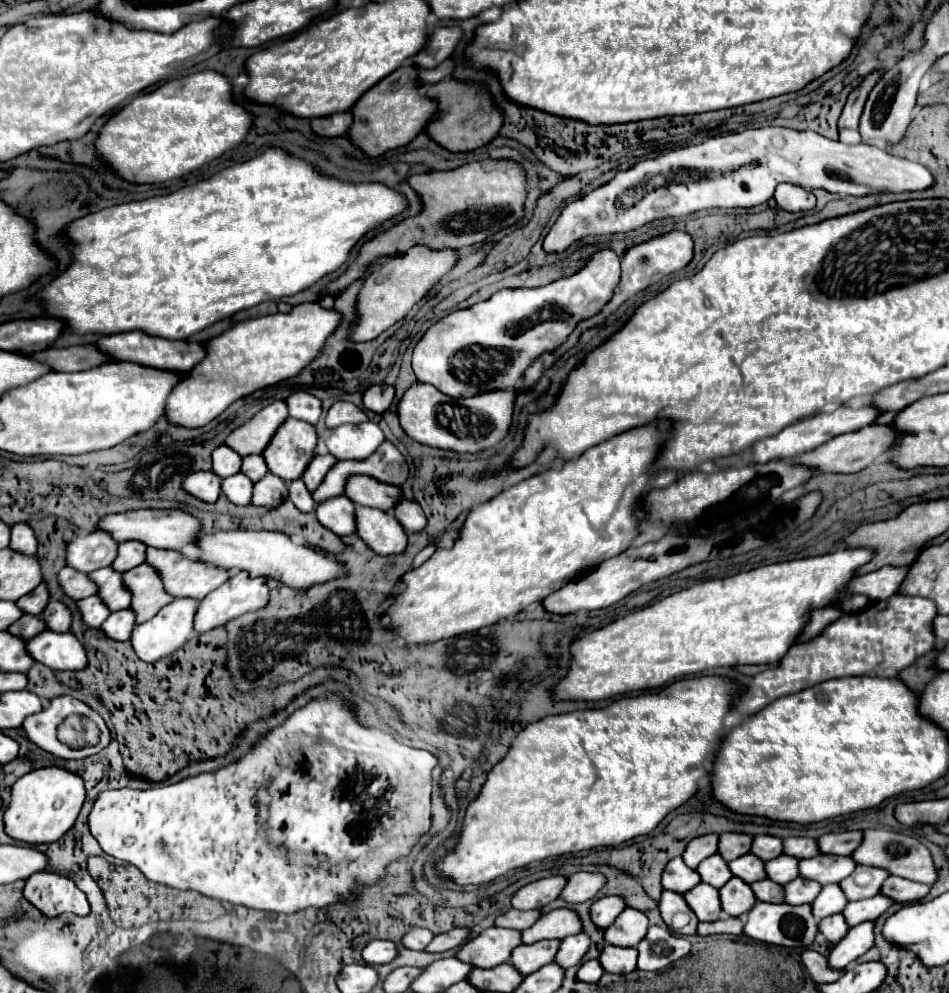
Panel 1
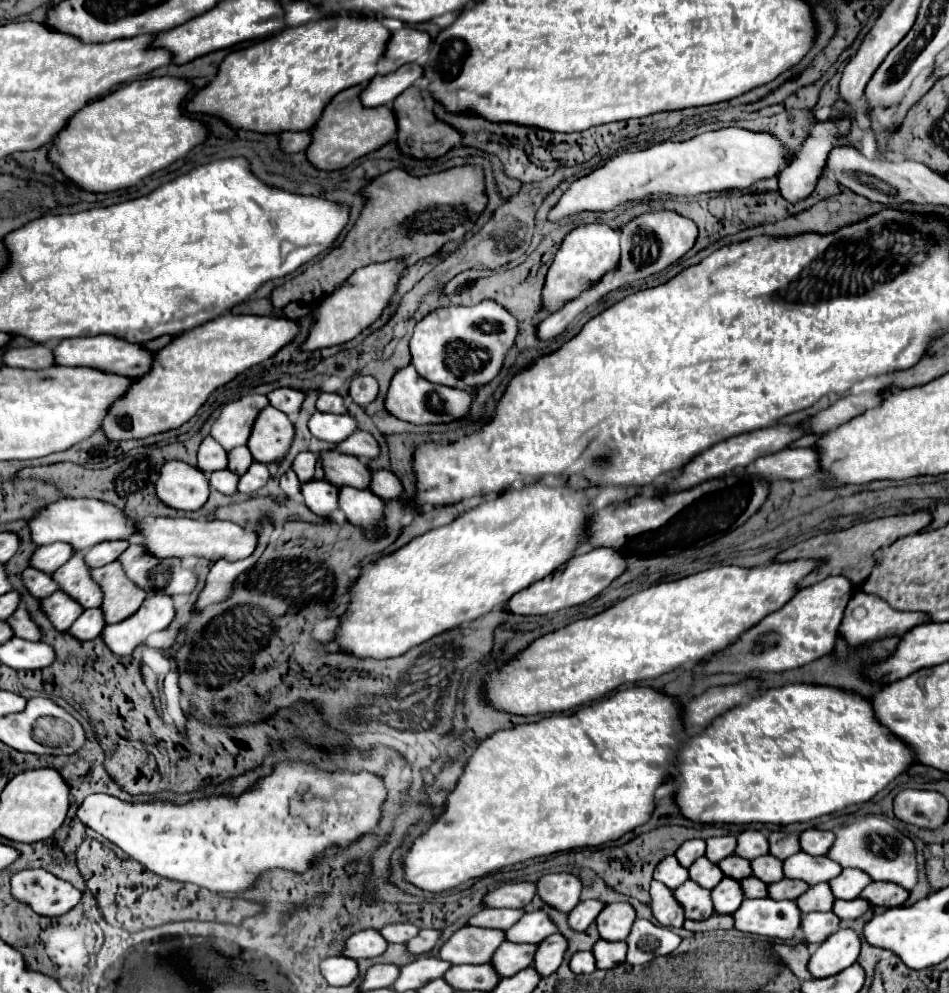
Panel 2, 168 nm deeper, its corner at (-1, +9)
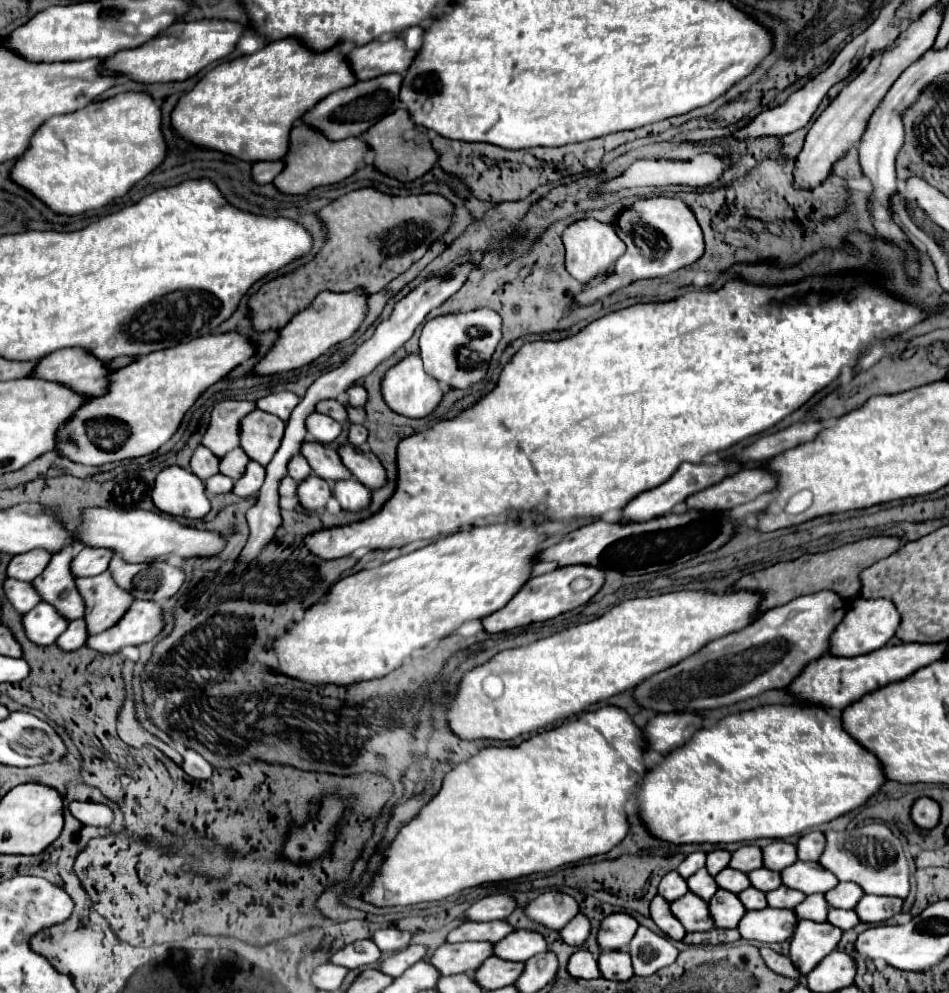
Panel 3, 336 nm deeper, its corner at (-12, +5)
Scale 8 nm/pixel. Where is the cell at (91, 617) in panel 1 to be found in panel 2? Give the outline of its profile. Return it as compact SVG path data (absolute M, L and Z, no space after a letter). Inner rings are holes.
M62 590L44 598L42 608L58 630L68 630L76 622L76 618L84 612L84 606L80 606L80 602L76 602Z

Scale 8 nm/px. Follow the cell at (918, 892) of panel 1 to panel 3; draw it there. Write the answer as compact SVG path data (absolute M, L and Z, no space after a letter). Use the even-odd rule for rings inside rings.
M863 896L853 908L861 922L883 922L901 912L903 900L889 896Z

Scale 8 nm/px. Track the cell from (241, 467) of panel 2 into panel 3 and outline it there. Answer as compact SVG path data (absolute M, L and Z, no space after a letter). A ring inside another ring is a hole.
M235 448L231 452L227 452L221 460L219 460L219 472L233 478L233 480L239 480L243 476L243 470L247 466L249 458L247 454L243 454L241 448Z

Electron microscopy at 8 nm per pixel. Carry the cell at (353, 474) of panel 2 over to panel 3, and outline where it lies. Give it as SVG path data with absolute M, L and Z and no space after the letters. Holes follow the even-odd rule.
M305 440L301 444L301 454L309 462L311 470L327 482L351 478L351 474L347 474L347 468L343 466L343 462L339 462L339 454L333 448L325 448L319 442Z

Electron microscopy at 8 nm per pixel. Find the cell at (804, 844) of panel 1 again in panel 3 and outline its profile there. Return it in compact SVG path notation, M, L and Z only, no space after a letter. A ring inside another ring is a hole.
M771 842L763 848L763 868L781 872L783 868L797 862L795 846L789 842Z

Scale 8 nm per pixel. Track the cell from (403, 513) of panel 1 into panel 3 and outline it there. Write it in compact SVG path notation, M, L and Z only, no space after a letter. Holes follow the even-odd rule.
M341 444L337 448L337 454L343 462L343 466L357 478L363 486L367 488L379 488L385 484L385 470L379 462L379 458L371 452L365 452L363 448L351 446L351 444Z

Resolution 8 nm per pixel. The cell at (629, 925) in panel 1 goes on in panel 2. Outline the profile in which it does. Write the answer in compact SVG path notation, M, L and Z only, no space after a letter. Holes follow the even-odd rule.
M620 902L620 904L608 904L600 916L596 918L598 924L598 932L602 940L626 940L632 924L636 920L636 910L628 904L628 902Z

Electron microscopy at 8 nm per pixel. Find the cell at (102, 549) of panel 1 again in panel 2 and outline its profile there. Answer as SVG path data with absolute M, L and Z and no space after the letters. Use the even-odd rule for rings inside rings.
M52 542L52 544L48 544L48 546L40 546L40 548L34 552L30 566L52 574L52 572L56 572L62 564L66 564L66 562L72 558L74 552L76 552L76 550L74 550L70 544L66 544L66 542Z

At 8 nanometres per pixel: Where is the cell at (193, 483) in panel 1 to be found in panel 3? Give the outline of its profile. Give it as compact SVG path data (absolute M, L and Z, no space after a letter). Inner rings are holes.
M169 466L157 474L151 496L155 508L171 516L197 520L211 508L203 482L179 466Z

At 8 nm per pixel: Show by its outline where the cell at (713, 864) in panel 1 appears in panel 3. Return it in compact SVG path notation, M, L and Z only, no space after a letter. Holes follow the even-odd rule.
M697 870L697 874L693 874L691 878L687 878L687 886L689 886L689 892L697 894L699 898L703 898L705 902L711 900L711 896L717 892L717 886L715 886L715 880L707 874L707 870Z

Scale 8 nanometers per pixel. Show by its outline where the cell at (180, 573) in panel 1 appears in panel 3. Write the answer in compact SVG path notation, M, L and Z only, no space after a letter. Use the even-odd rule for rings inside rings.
M113 556L107 568L115 584L135 598L165 602L169 600L179 586L183 584L183 570L167 562L149 562L149 564L129 564L119 556Z

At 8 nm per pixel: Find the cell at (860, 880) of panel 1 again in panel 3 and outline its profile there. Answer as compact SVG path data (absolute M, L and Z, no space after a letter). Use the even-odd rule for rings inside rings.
M839 882L833 890L825 894L825 900L831 908L851 910L861 900L861 896L863 896L863 890L859 890L859 886L855 886L853 882L843 882L843 884Z

